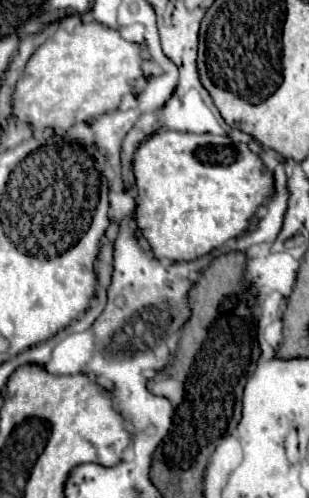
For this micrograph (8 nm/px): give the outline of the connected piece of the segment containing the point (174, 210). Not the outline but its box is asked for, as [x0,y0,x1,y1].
[133,131,273,261]

